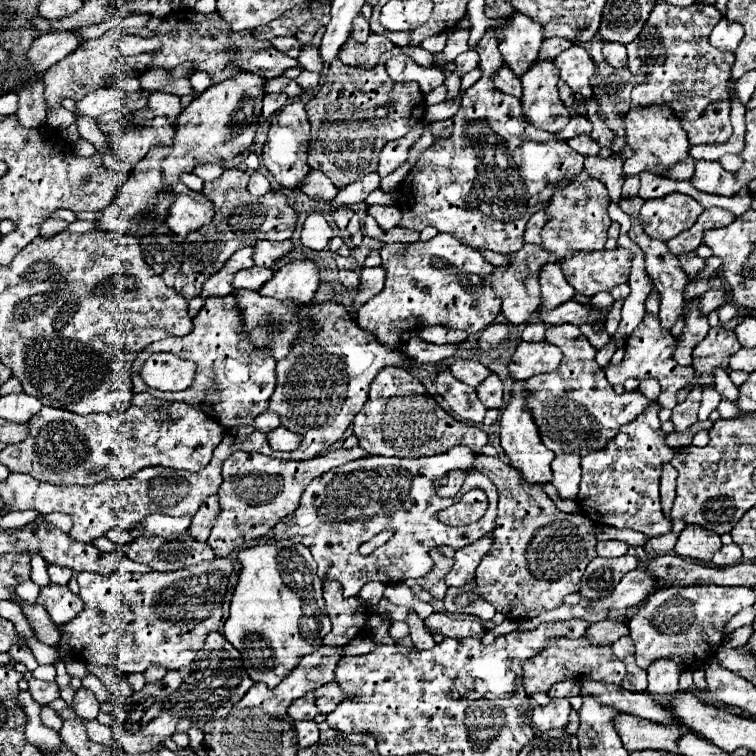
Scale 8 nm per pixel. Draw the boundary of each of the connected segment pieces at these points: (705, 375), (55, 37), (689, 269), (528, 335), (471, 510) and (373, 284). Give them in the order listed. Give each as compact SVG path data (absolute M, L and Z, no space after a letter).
M722 324L716 328L710 328L708 336L694 348L694 370L696 370L696 380L692 380L684 390L678 394L678 402L682 402L688 394L688 390L694 384L714 384L714 368L724 366L728 368L728 358L740 348L740 342L736 338L734 330L726 330Z
M48 32L34 40L28 50L28 58L36 72L46 72L52 64L72 54L82 44L78 32Z
M694 252L682 254L678 260L680 260L680 266L684 268L684 272L688 274L690 280L694 280L698 276L698 272L702 270L702 266L704 266L704 258L698 258Z
M536 322L536 324L526 324L524 332L522 332L522 340L528 340L528 342L542 342L544 340L544 334L546 334L546 326L542 322Z
M472 488L462 496L460 502L444 508L444 512L438 512L438 520L442 524L452 524L452 526L464 526L470 522L476 522L482 518L486 510L486 492L480 488Z
M382 266L362 268L362 272L360 272L360 286L356 290L356 300L352 304L352 312L350 314L356 314L358 308L364 306L382 288L384 288L384 268Z

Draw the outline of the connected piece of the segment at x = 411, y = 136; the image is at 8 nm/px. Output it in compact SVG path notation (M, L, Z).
M424 118L416 120L414 128L404 136L404 138L398 138L398 140L392 140L388 142L382 152L380 152L380 162L378 162L378 174L380 176L386 176L390 174L392 170L396 170L408 156L408 148L420 138L424 130Z

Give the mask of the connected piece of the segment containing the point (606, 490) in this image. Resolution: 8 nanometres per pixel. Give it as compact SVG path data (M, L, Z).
M650 402L648 408L636 416L636 420L620 428L612 444L582 458L582 480L576 502L594 524L632 528L646 536L672 532L672 520L668 520L660 508L658 480L662 464L672 460L674 450L664 444L658 412L660 402Z

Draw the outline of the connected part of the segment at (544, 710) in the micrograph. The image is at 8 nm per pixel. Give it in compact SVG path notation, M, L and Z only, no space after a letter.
M552 700L548 706L538 706L532 712L532 722L540 732L566 728L572 706L568 700Z

